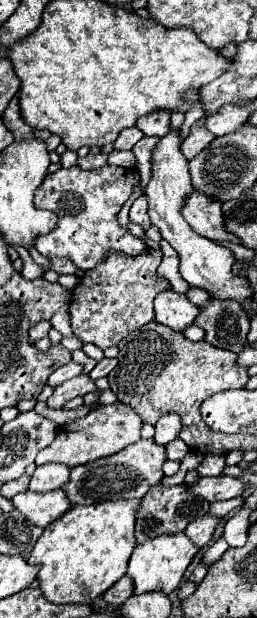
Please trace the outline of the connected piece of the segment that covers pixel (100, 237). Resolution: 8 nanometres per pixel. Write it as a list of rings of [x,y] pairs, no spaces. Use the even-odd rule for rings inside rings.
[[[106,164],[98,170],[82,170],[78,166],[60,168],[44,178],[40,192],[36,192],[36,206],[58,214],[54,232],[44,236],[36,250],[46,258],[70,258],[78,268],[90,270],[102,264],[108,252],[122,252],[126,256],[138,256],[146,250],[146,244],[122,228],[116,220],[118,212],[132,196],[134,186],[140,182],[136,168],[120,168]]]

